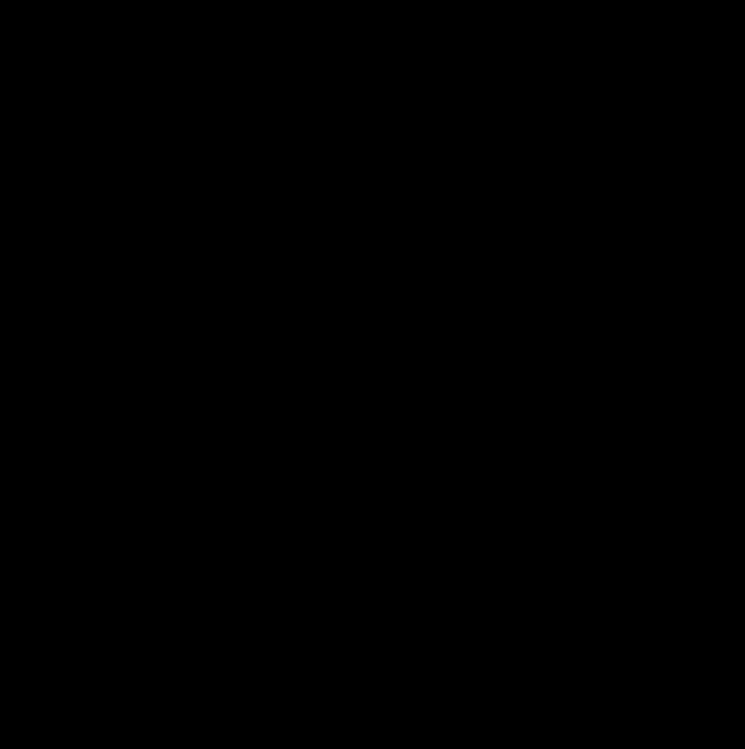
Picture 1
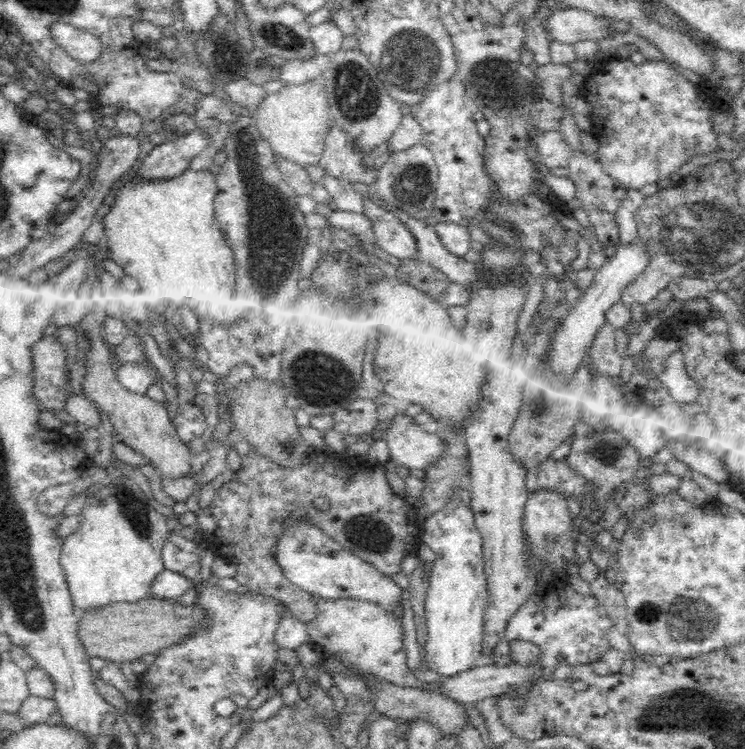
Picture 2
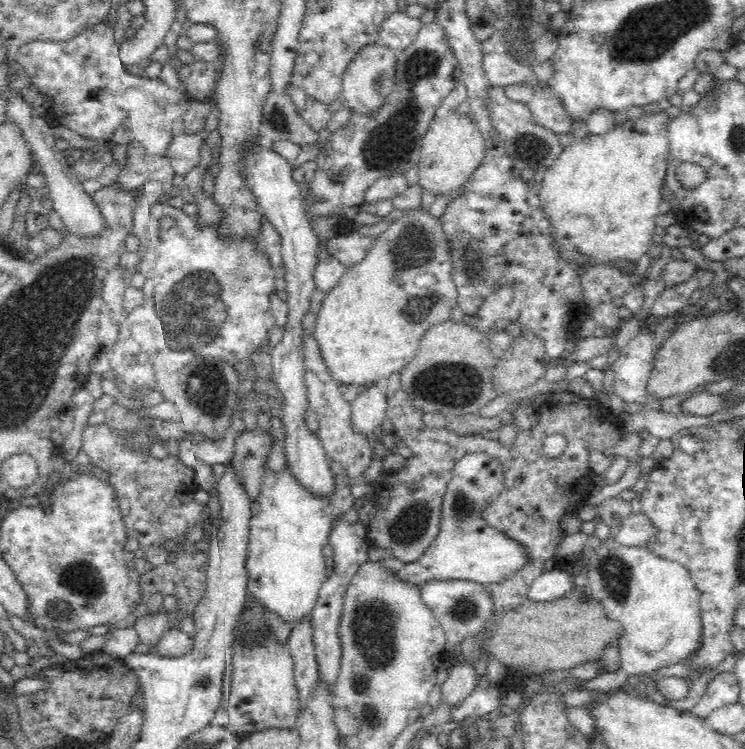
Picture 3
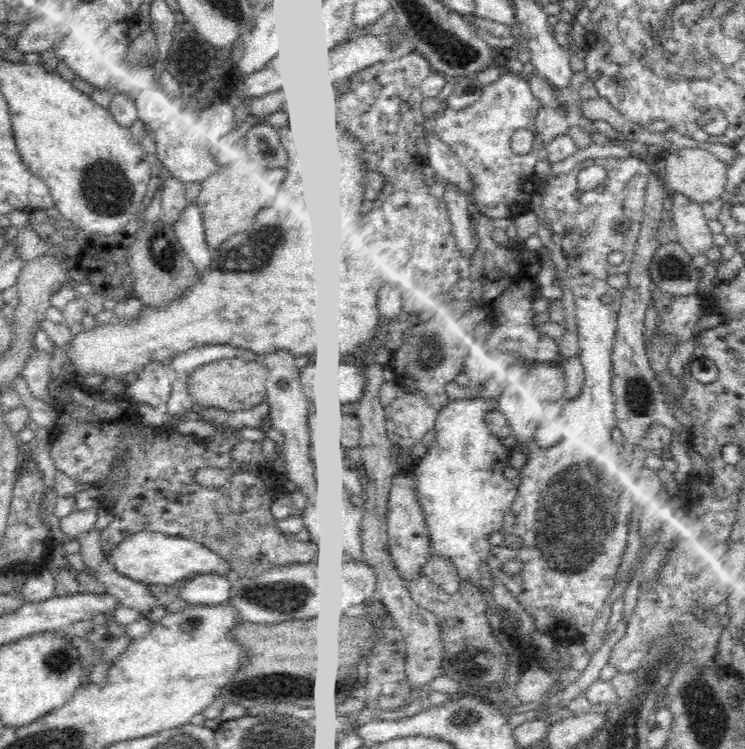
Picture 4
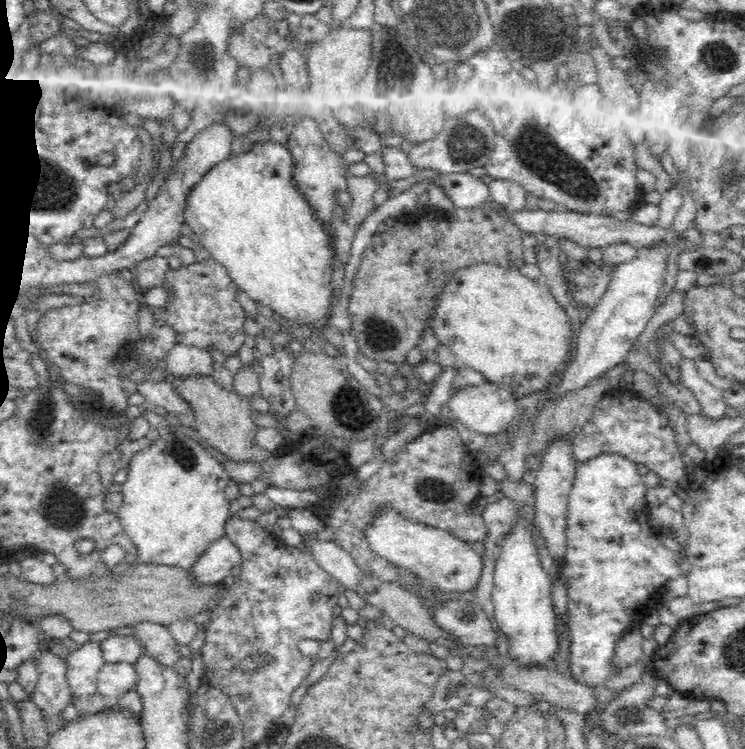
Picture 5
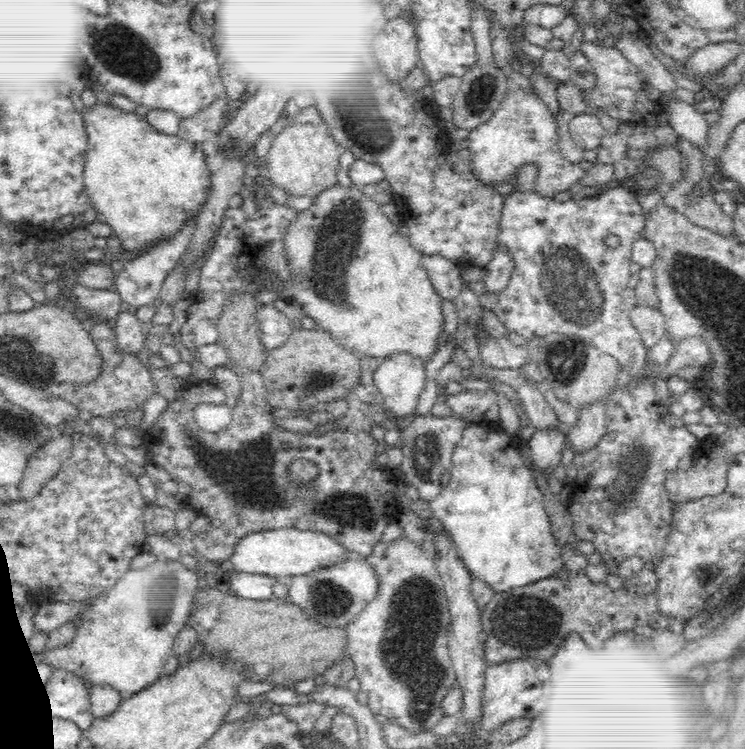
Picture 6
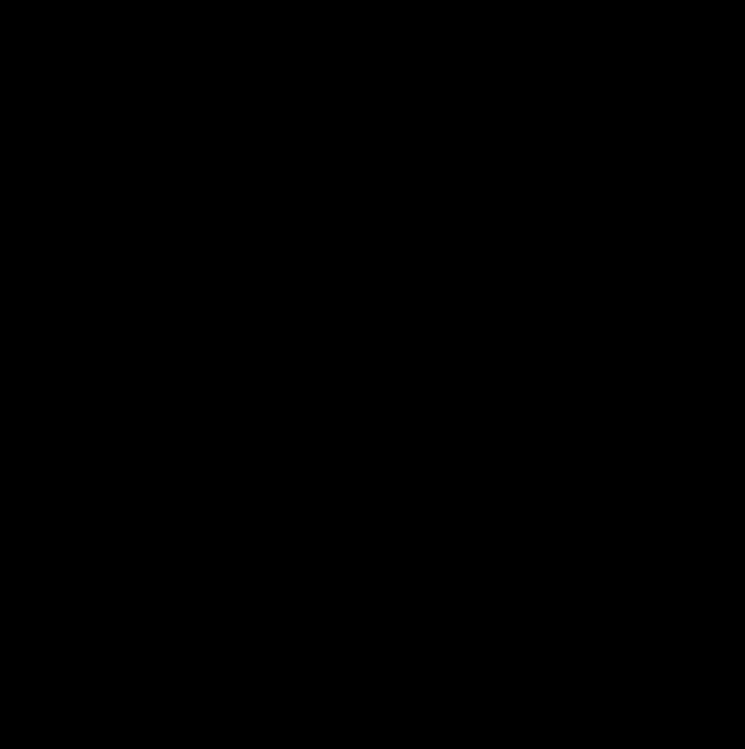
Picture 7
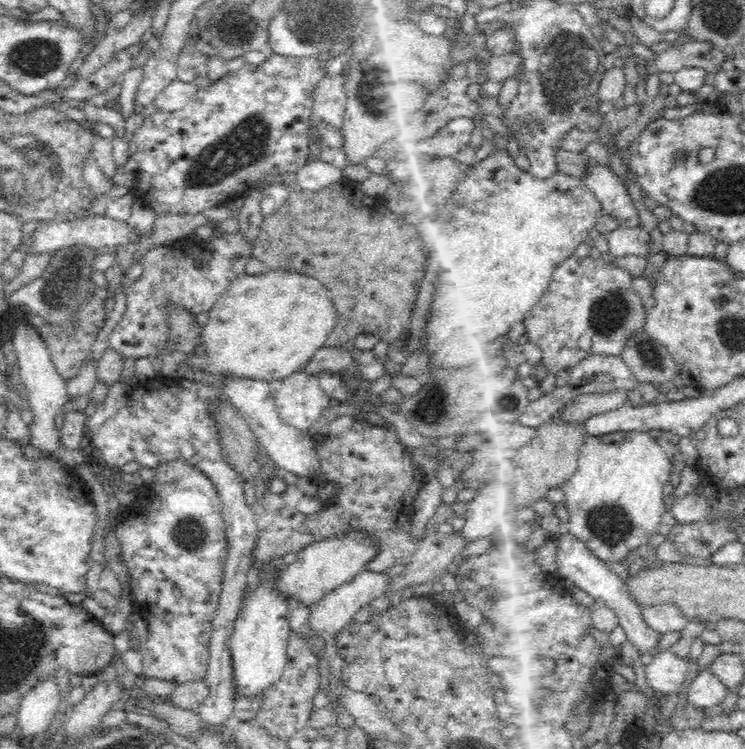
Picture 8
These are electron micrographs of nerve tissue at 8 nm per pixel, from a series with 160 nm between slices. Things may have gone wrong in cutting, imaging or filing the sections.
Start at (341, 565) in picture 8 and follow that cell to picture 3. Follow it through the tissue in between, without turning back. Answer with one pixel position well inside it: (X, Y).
(467, 548)

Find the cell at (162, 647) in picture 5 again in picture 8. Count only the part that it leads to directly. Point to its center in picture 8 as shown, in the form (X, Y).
(666, 618)

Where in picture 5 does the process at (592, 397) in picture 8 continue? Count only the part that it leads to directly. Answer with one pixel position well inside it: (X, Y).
(162, 394)

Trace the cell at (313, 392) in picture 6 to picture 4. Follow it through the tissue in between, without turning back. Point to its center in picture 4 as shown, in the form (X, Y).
(233, 385)

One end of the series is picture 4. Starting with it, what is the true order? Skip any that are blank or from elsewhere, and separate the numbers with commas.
4, 6, 3, 2, 5, 8

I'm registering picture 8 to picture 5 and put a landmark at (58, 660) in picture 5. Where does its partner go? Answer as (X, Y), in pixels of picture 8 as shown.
(732, 657)

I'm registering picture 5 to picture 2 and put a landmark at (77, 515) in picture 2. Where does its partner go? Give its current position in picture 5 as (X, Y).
(136, 482)

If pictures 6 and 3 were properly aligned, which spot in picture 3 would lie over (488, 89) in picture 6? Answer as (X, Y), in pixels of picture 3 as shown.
(272, 99)

